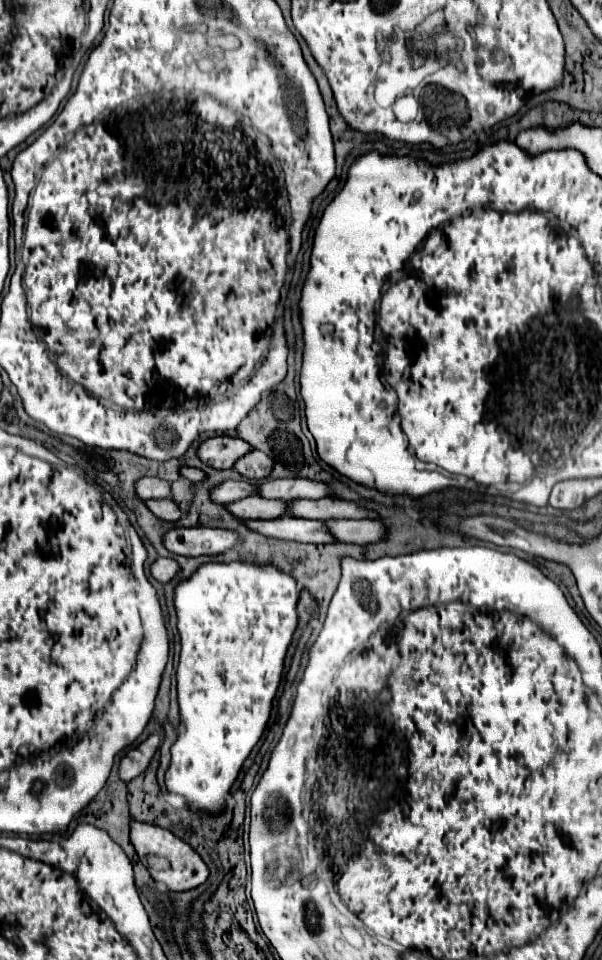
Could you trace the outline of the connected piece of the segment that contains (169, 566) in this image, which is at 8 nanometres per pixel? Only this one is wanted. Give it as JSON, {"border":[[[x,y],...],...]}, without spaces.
{"border":[[[157,558],[153,564],[151,564],[151,576],[155,578],[155,580],[159,580],[159,582],[169,582],[175,574],[177,574],[177,570],[179,570],[179,566],[177,566],[177,562],[173,560],[173,558]]]}

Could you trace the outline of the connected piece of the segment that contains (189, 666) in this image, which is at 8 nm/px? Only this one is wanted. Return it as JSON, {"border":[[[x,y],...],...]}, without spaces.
{"border":[[[235,560],[235,562],[207,562],[201,564],[187,580],[181,580],[175,586],[175,596],[173,596],[173,604],[175,604],[175,612],[177,612],[177,630],[181,636],[181,658],[179,658],[179,666],[177,666],[177,700],[179,700],[179,714],[181,714],[181,724],[183,724],[183,732],[177,734],[177,740],[171,746],[171,760],[165,772],[165,788],[171,794],[179,794],[185,798],[185,804],[191,812],[195,814],[209,814],[209,816],[221,816],[227,810],[225,804],[225,796],[229,794],[233,782],[239,776],[239,770],[243,766],[243,762],[251,756],[253,748],[257,746],[257,742],[261,740],[267,722],[271,718],[271,708],[273,708],[273,698],[279,690],[281,684],[281,676],[283,676],[283,664],[285,664],[285,656],[287,650],[293,642],[293,634],[297,630],[297,602],[299,602],[299,594],[301,588],[297,584],[297,580],[279,570],[273,564],[253,564],[253,562],[243,562],[243,560]]]}

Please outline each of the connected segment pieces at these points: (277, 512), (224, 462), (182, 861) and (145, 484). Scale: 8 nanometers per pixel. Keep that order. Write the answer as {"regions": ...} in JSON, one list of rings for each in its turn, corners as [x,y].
{"regions":[[[[251,496],[251,500],[235,500],[233,504],[225,504],[229,514],[237,518],[277,518],[285,514],[283,500],[265,500],[259,496]]],[[[213,436],[199,444],[197,456],[211,468],[231,468],[237,458],[249,452],[251,446],[241,438],[231,436]]],[[[131,820],[131,844],[135,846],[139,860],[149,870],[153,880],[163,882],[169,890],[183,892],[183,890],[197,888],[209,876],[209,870],[207,870],[205,862],[201,860],[201,856],[189,844],[185,844],[183,840],[173,836],[169,830]]],[[[139,478],[135,482],[135,492],[141,500],[149,498],[167,498],[169,496],[169,482],[161,478]]]]}

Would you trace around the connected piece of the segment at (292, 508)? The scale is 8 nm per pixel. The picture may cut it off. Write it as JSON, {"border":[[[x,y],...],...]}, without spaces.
{"border":[[[321,498],[321,500],[291,500],[289,502],[289,516],[297,518],[313,518],[313,520],[327,520],[327,518],[371,518],[371,512],[359,508],[357,504]]]}

